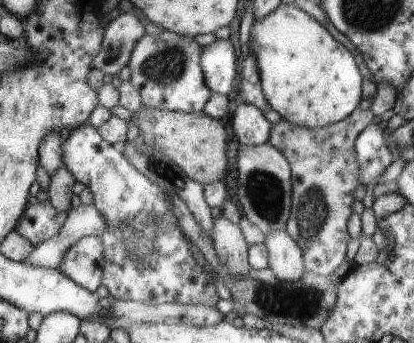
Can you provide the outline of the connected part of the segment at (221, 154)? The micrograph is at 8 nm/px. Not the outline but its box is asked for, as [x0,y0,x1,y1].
[128,106,228,185]

